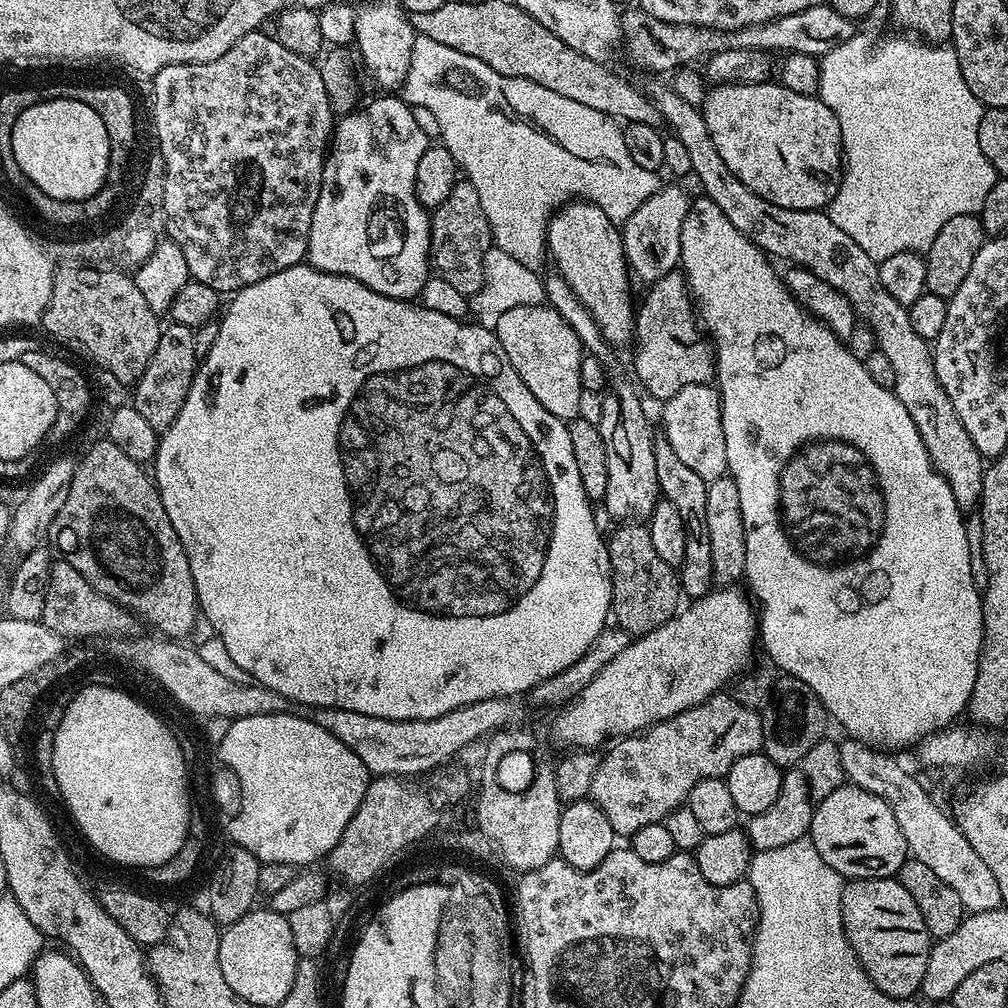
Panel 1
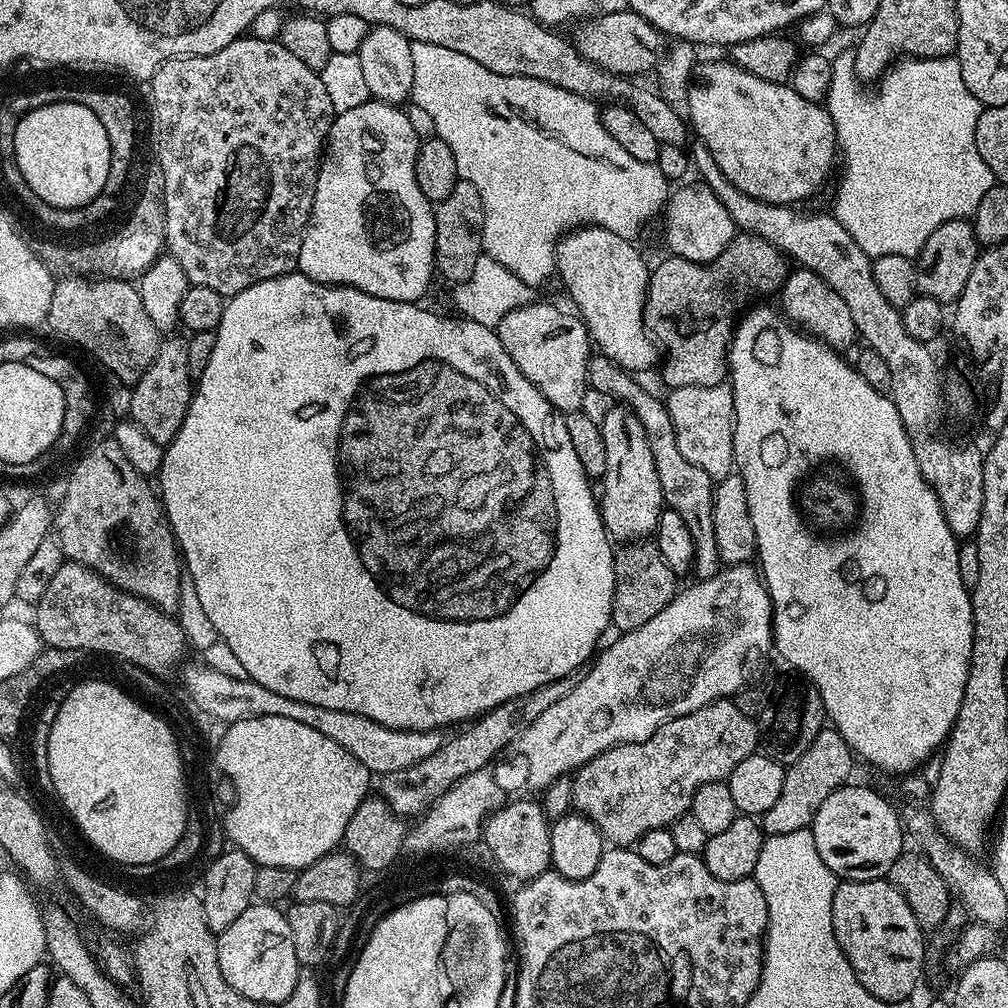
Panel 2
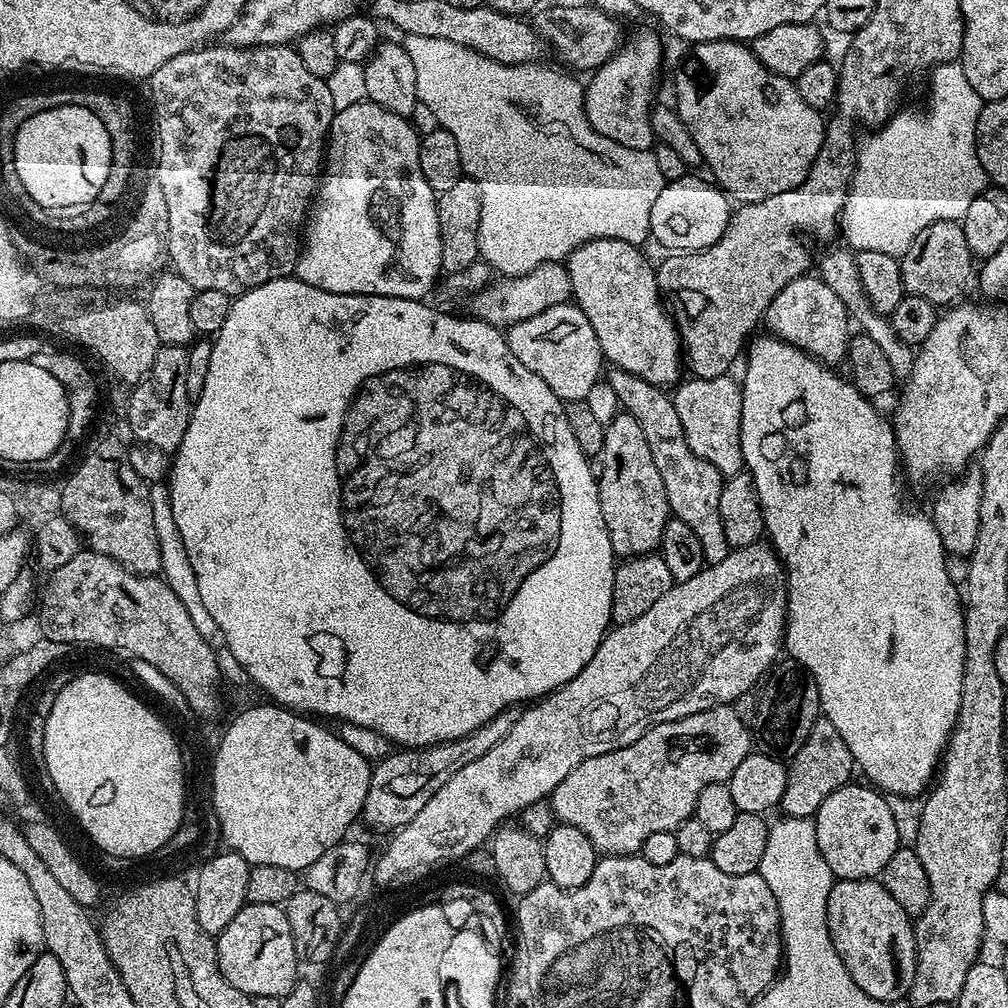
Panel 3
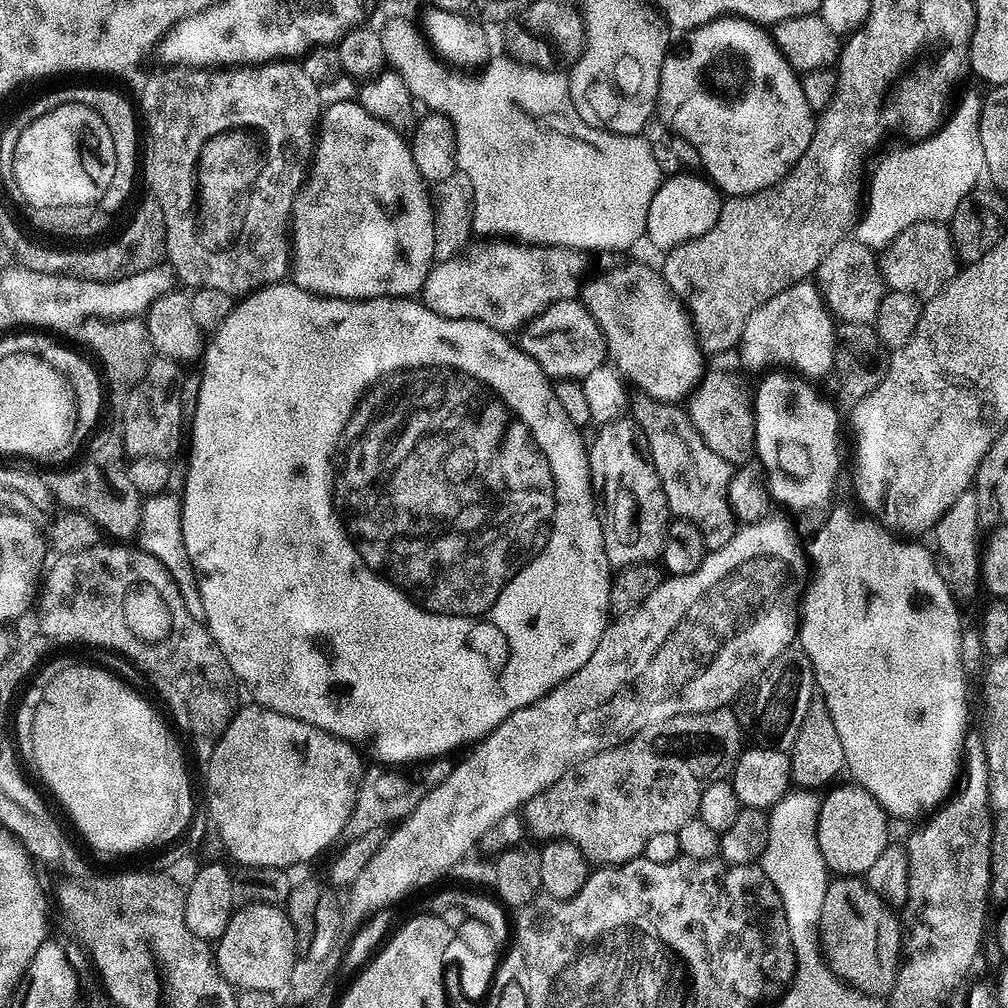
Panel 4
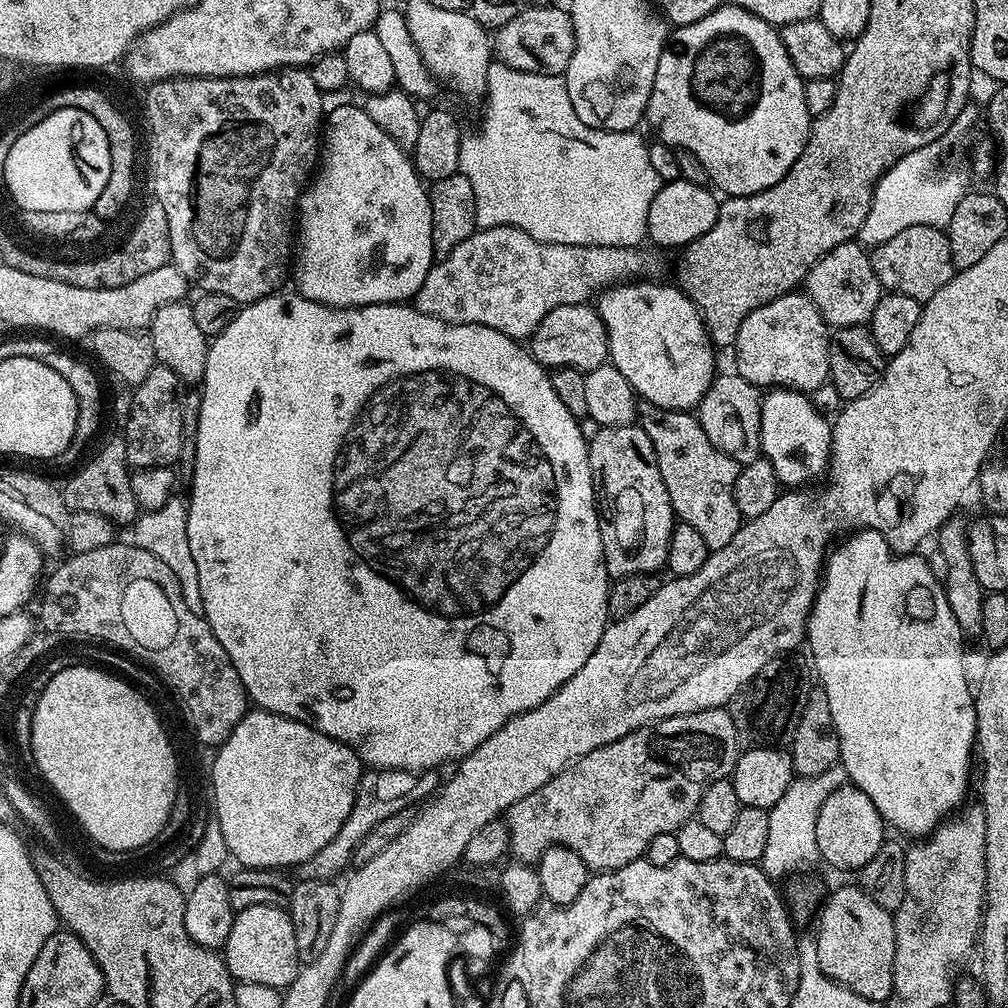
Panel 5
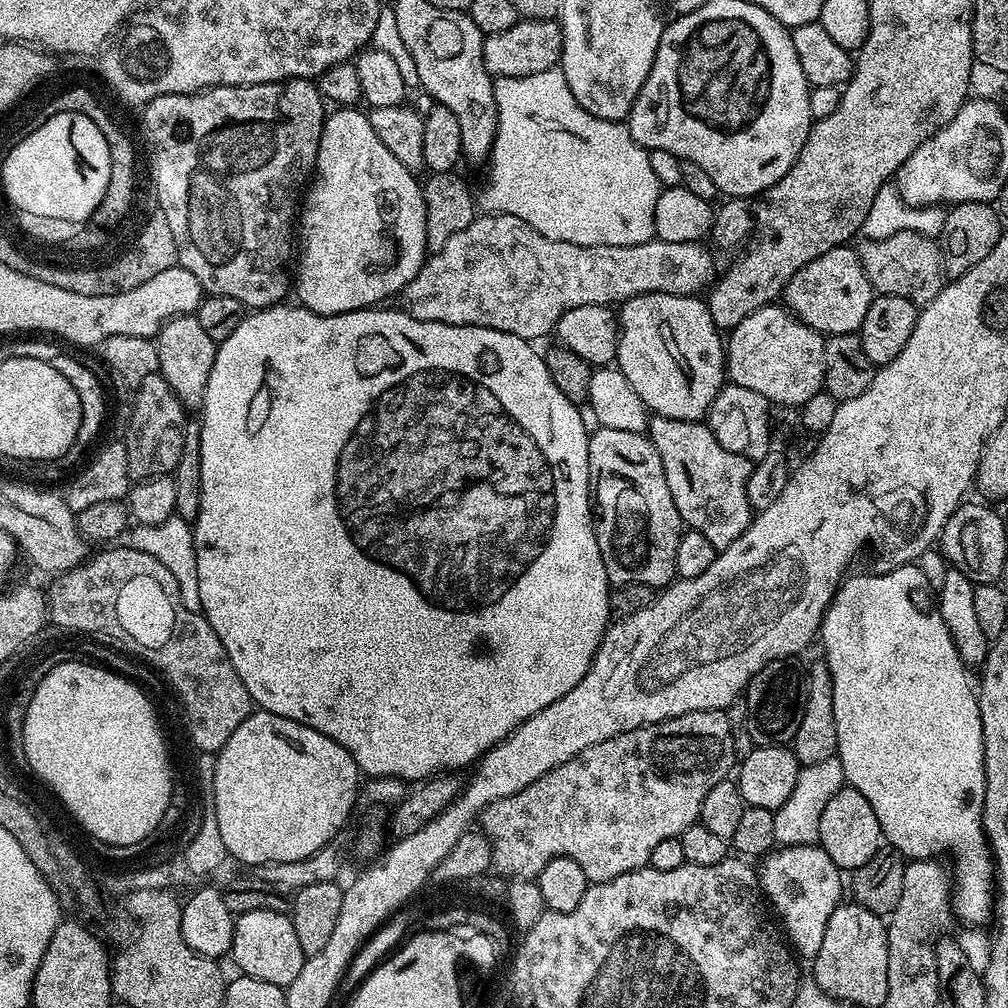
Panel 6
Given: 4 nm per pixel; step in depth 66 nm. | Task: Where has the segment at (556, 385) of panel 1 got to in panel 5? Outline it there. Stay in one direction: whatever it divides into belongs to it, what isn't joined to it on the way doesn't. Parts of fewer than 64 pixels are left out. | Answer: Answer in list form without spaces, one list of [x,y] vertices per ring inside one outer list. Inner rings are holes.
[[[591,303],[558,306],[558,310],[550,310],[550,314],[546,314],[546,318],[542,318],[539,326],[532,331],[530,351],[545,369],[574,368],[586,373],[608,360],[608,331]]]

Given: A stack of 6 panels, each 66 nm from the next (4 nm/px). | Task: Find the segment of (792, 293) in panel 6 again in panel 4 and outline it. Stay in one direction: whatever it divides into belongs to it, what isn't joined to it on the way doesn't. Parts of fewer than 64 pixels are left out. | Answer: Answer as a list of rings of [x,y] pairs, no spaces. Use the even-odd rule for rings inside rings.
[[[845,238],[826,254],[826,258],[822,258],[814,280],[837,321],[845,324],[872,324],[875,321],[878,308],[884,301],[886,285],[873,249],[859,244],[854,238]]]

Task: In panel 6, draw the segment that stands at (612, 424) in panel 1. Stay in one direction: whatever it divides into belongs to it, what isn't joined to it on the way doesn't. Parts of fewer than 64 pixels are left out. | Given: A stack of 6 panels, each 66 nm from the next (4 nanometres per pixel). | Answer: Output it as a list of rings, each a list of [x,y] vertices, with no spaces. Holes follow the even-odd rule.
[[[599,427],[588,437],[588,486],[609,585],[650,586],[663,590],[677,579],[674,554],[682,521],[662,470],[662,458],[644,432]]]

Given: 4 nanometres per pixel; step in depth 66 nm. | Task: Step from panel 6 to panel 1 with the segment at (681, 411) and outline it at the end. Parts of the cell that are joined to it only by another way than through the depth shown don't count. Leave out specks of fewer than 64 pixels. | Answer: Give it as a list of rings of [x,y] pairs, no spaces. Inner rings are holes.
[[[568,202],[548,222],[546,252],[556,263],[555,271],[596,319],[604,339],[613,346],[629,343],[634,336],[634,300],[632,304],[622,232],[614,221],[596,204]]]

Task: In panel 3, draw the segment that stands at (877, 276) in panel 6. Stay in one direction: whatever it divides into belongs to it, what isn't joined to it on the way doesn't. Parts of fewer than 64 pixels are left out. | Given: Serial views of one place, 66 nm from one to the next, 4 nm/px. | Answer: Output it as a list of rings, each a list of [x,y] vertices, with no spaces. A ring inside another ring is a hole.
[[[954,220],[934,222],[910,246],[904,255],[899,257],[900,281],[904,284],[907,295],[921,296],[937,306],[948,306],[959,301],[968,284],[968,279],[974,276],[974,257],[966,246],[966,236],[962,234],[962,226]]]

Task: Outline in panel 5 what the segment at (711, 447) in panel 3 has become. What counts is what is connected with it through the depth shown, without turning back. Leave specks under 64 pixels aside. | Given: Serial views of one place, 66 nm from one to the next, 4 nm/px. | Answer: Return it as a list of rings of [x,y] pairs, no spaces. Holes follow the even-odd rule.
[[[735,374],[717,375],[698,405],[698,419],[706,438],[724,456],[734,458],[743,466],[761,459],[760,451],[760,401],[761,389]]]

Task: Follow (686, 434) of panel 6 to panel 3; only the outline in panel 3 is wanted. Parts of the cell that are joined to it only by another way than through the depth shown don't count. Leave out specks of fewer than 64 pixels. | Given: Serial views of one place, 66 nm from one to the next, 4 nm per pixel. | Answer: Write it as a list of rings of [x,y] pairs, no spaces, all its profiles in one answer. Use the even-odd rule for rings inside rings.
[[[614,367],[607,369],[606,383],[610,390],[614,390],[614,398],[618,398],[621,409],[629,412],[638,421],[638,426],[642,426],[642,434],[646,434],[646,446],[650,446],[654,466],[658,466],[658,474],[662,474],[662,486],[666,486],[669,513],[694,530],[702,546],[705,565],[722,562],[722,558],[726,558],[730,551],[718,510],[725,477],[714,466],[710,466],[710,462],[698,458],[694,450],[690,450],[678,422],[678,410],[674,410],[672,397],[663,387]]]

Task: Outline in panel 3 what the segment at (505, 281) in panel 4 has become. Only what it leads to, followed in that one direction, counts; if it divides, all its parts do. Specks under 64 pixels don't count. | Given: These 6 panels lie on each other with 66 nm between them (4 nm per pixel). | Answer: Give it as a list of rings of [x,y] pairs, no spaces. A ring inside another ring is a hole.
[[[560,262],[543,264],[530,270],[530,274],[525,276],[509,276],[494,280],[473,295],[477,296],[472,300],[471,315],[501,330],[507,330],[526,318],[534,318],[534,314],[542,314],[542,310],[550,310],[550,306],[566,304],[572,300],[570,274],[567,267]]]

